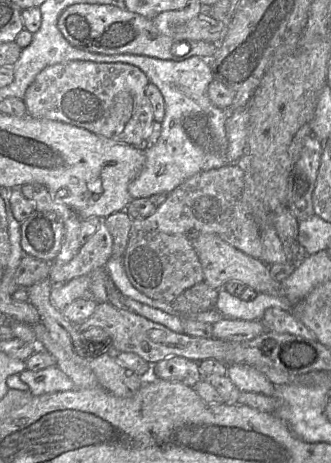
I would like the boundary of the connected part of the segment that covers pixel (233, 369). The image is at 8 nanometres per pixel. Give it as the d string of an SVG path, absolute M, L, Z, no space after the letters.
M247 364L228 365L227 377L241 392L272 396L275 386L256 367Z

